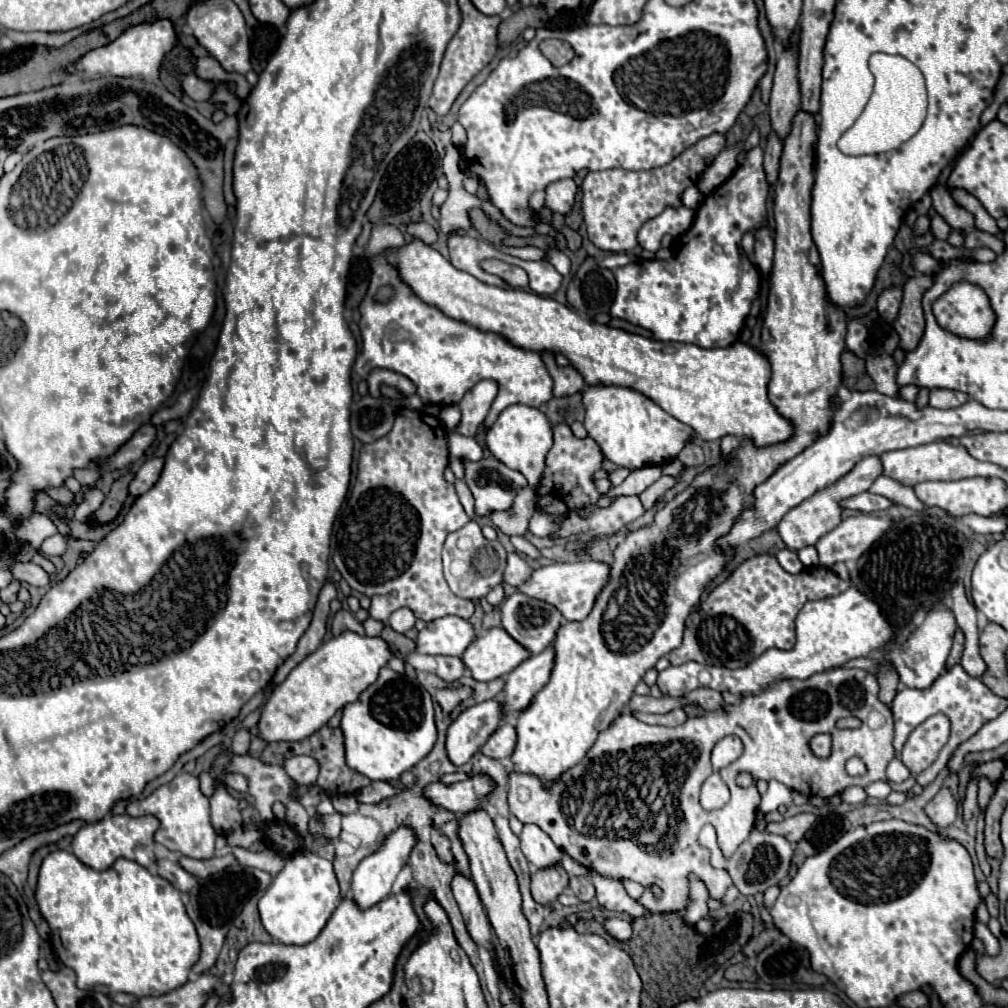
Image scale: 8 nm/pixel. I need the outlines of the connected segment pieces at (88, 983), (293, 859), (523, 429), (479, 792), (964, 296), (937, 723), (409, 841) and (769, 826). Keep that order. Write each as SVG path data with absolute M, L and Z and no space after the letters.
M56 849L40 865L34 899L50 927L52 947L58 959L76 971L76 985L80 989L104 985L110 993L132 993L138 997L162 995L186 983L192 965L200 957L198 935L186 915L180 891L130 859L116 859L110 869L100 873L82 865L72 853Z
M296 851L284 859L282 871L272 879L270 887L258 903L258 909L262 925L274 941L306 945L318 937L318 933L334 913L338 901L340 889L332 861L308 851Z
M510 405L498 415L496 423L486 431L486 443L492 455L500 459L504 465L508 465L510 469L520 471L528 479L530 489L536 493L544 471L546 453L552 447L552 423L548 421L548 417L536 407Z
M478 775L470 777L462 783L444 785L444 783L430 783L424 787L422 795L434 807L442 807L450 813L468 813L480 807L486 801L486 795L492 791L492 783L488 777Z
M954 283L932 307L938 323L960 337L986 339L994 325L986 293L972 283Z
M944 715L920 723L902 749L902 761L908 769L930 767L950 735L950 721Z
M402 825L382 841L378 851L374 851L372 855L368 855L360 861L360 865L358 865L358 869L354 871L354 877L352 877L352 899L358 903L360 909L368 909L368 907L376 905L378 901L382 901L390 893L390 889L396 881L396 875L406 865L410 851L414 849L414 843L416 843L414 829Z
M800 813L800 815L794 815L794 817L786 817L780 823L766 823L764 831L780 835L788 843L796 845L804 837L804 833L810 829L810 825L814 823L814 819L816 817L812 813Z

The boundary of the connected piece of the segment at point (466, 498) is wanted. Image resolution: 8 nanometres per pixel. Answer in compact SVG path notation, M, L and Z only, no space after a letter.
M456 479L456 483L454 483L454 487L456 487L456 493L458 493L458 497L460 497L460 503L464 505L464 509L466 509L466 513L468 513L470 517L476 517L476 513L474 513L474 499L472 499L472 493L470 493L470 489L468 489L468 485L466 485L464 481L460 481L460 479Z

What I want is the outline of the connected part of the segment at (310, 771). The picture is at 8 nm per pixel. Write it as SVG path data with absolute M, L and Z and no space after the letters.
M290 757L286 763L284 763L284 769L286 773L298 781L298 783L304 783L304 785L310 785L316 781L316 775L318 775L318 763L310 757L310 759L294 759Z

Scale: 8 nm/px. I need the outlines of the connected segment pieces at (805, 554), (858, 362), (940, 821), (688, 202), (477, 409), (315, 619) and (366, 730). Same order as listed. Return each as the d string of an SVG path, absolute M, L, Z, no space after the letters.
M804 547L798 551L798 557L804 567L816 567L818 565L818 553L814 547Z
M852 351L842 353L842 385L850 391L870 391L874 389L874 381L866 373L864 359L856 357Z
M940 789L938 795L926 805L926 813L940 827L952 825L954 819L956 819L956 801L950 795L950 791L948 789Z
M690 185L690 187L686 187L686 191L682 191L680 199L682 199L682 203L684 203L686 207L692 207L692 209L696 209L696 207L700 205L700 201L702 201L702 193L698 191L698 187Z
M480 381L476 383L466 395L464 399L458 403L462 419L458 423L456 429L446 429L446 433L450 435L452 431L464 435L464 437L474 437L476 431L480 429L484 417L488 415L488 409L496 397L496 381Z
M326 583L318 595L318 603L314 607L314 615L312 615L312 621L310 621L310 627L306 629L306 633L302 635L302 639L298 641L298 647L296 651L278 667L276 675L274 675L274 683L282 683L282 679L286 679L286 675L302 661L306 659L306 655L314 653L318 649L318 645L322 643L324 639L324 633L326 633L326 617L328 617L328 611L330 611L330 601L336 599L336 587L332 583Z
M384 667L378 681L370 685L358 701L344 707L340 729L346 739L346 763L350 769L372 781L398 781L400 775L420 763L436 743L432 697L422 685L404 685L398 673Z

